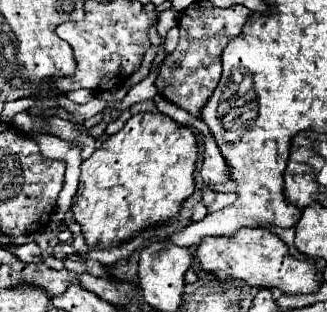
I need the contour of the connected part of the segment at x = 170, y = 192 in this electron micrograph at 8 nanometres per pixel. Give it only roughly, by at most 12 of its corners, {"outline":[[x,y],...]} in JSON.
{"outline":[[134,114],[80,166],[92,248],[178,218],[192,128]]}

